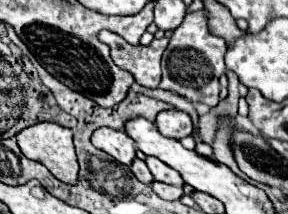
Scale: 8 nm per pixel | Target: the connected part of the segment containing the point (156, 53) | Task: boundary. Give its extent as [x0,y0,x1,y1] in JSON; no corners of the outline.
[98,30,168,88]

